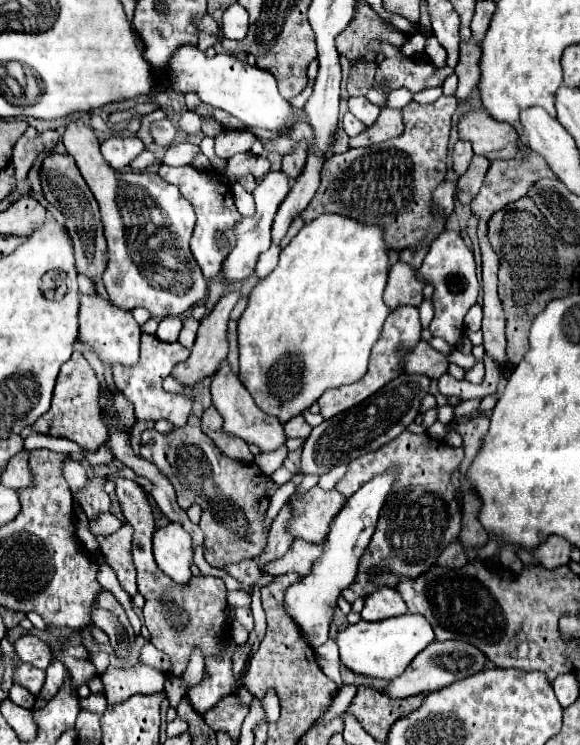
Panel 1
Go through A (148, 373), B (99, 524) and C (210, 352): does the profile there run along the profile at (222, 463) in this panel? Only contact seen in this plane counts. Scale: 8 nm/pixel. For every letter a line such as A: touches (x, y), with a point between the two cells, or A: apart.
A: touches (191, 413)
B: apart
C: touches (201, 380)

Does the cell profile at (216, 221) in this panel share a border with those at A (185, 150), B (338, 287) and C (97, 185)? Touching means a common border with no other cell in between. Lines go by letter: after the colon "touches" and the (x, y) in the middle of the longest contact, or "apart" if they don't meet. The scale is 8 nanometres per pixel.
A: touches (175, 165)
B: apart
C: touches (194, 223)

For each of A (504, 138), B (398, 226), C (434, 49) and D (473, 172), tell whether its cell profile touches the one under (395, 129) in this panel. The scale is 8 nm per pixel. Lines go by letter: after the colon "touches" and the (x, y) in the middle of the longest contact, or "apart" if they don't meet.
A: apart
B: touches (387, 138)
C: apart
D: apart

